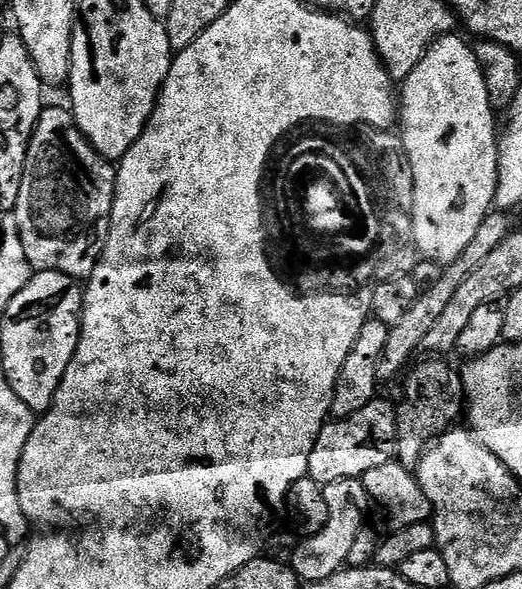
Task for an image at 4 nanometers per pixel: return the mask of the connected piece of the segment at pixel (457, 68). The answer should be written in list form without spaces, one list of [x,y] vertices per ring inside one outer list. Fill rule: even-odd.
[[[454,33],[444,35],[441,39],[437,39],[425,50],[425,55],[419,61],[419,65],[415,65],[415,69],[411,69],[411,73],[400,84],[399,87],[399,134],[405,143],[407,157],[411,161],[411,170],[414,173],[415,185],[415,201],[412,209],[413,232],[415,233],[415,245],[417,246],[417,254],[422,260],[438,265],[448,265],[454,263],[459,257],[459,253],[463,253],[463,249],[467,249],[468,242],[471,237],[475,237],[475,232],[479,229],[479,225],[483,225],[486,215],[490,214],[491,208],[494,206],[493,198],[497,192],[497,148],[499,146],[499,123],[497,127],[497,119],[493,102],[489,99],[487,93],[487,85],[483,81],[483,73],[479,69],[479,61],[475,57],[473,47],[465,44],[459,37],[460,34]]]

